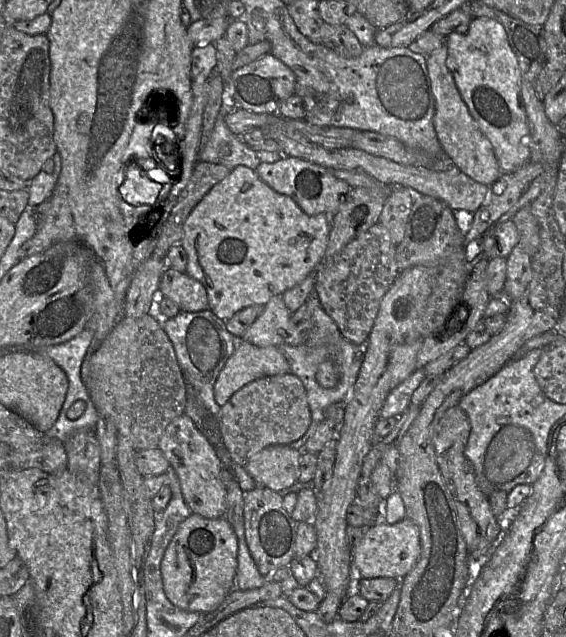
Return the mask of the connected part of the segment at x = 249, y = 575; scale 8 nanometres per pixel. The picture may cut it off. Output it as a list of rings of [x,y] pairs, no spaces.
[[[244,520],[235,523],[235,533],[238,538],[238,567],[234,578],[234,589],[249,590],[264,585],[266,578],[260,574],[249,552],[244,530]]]

